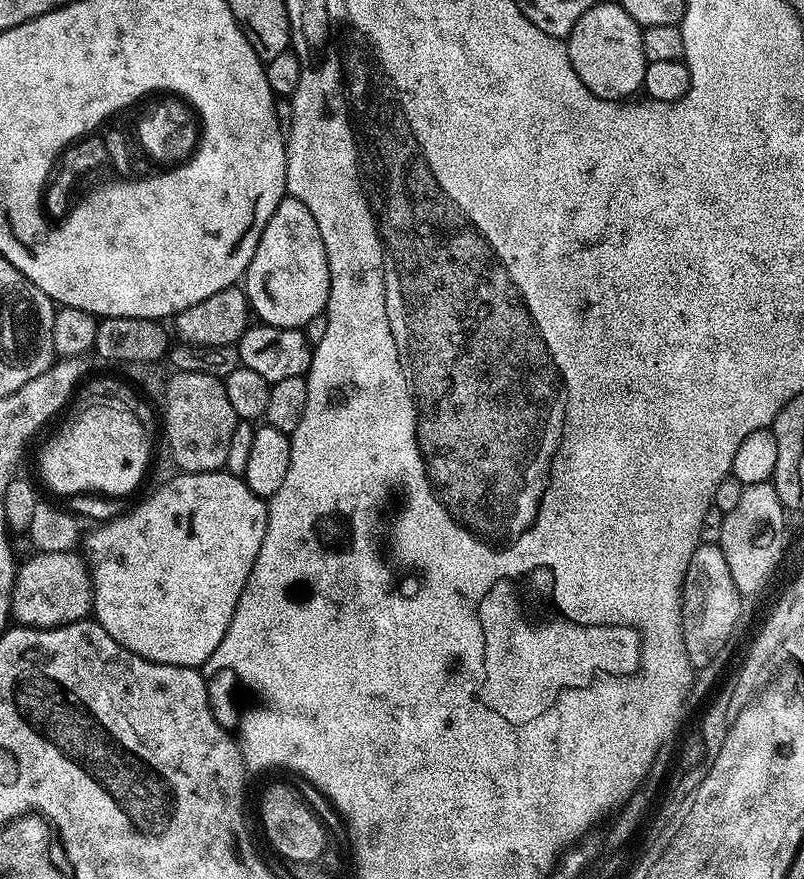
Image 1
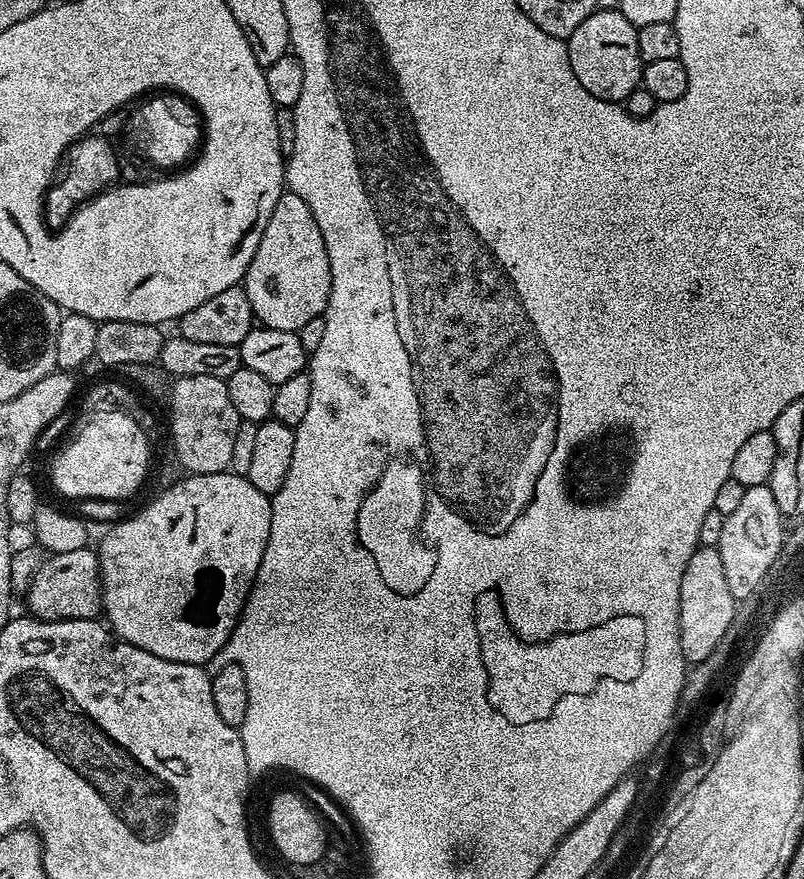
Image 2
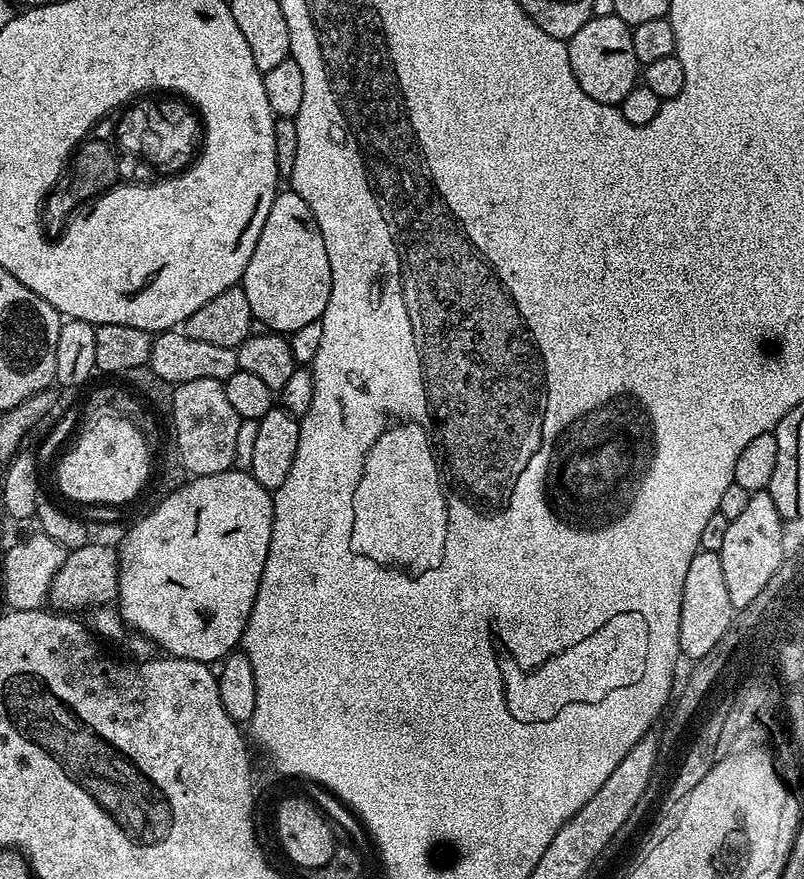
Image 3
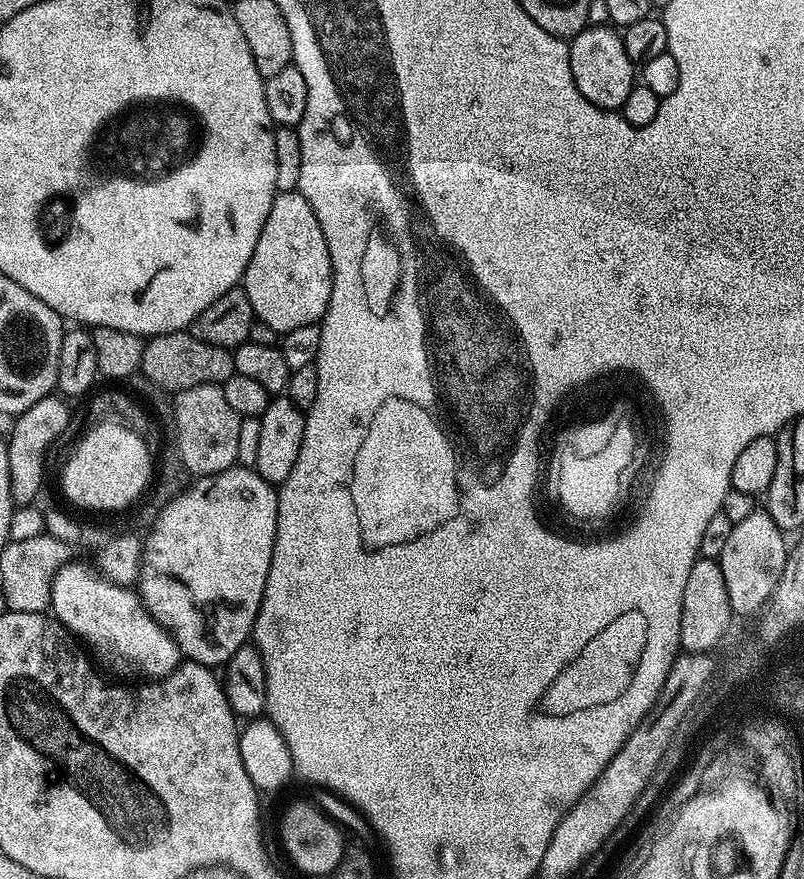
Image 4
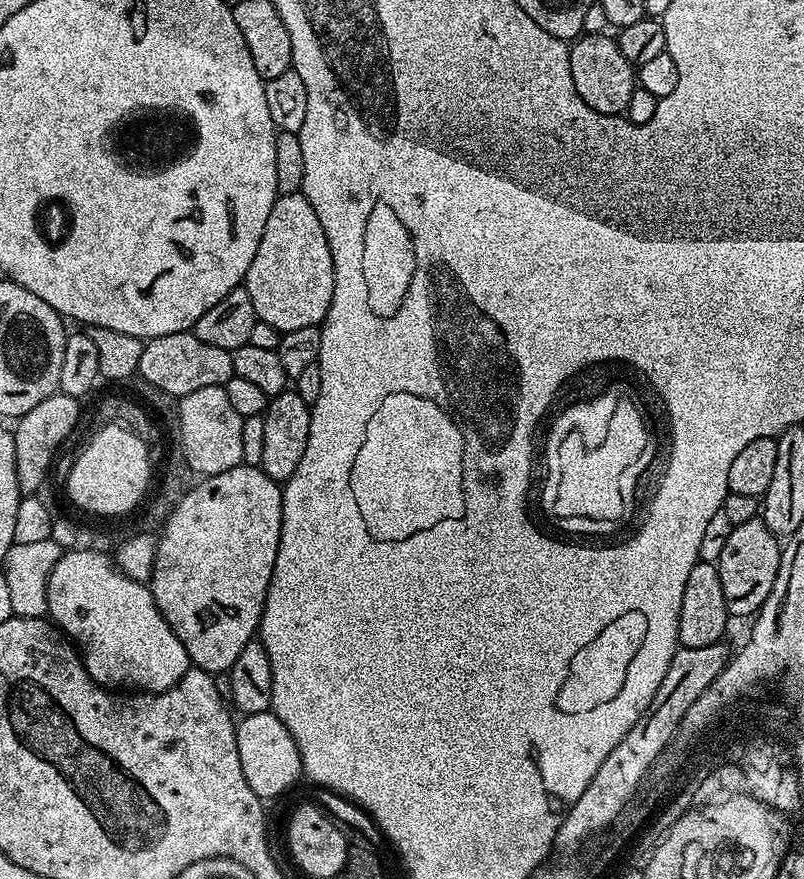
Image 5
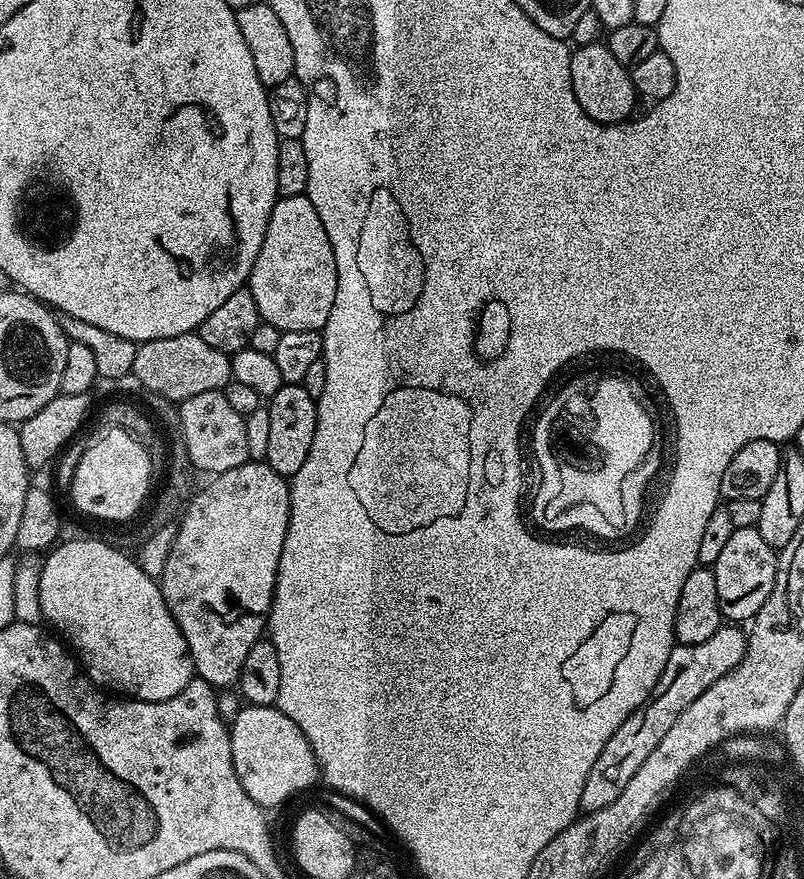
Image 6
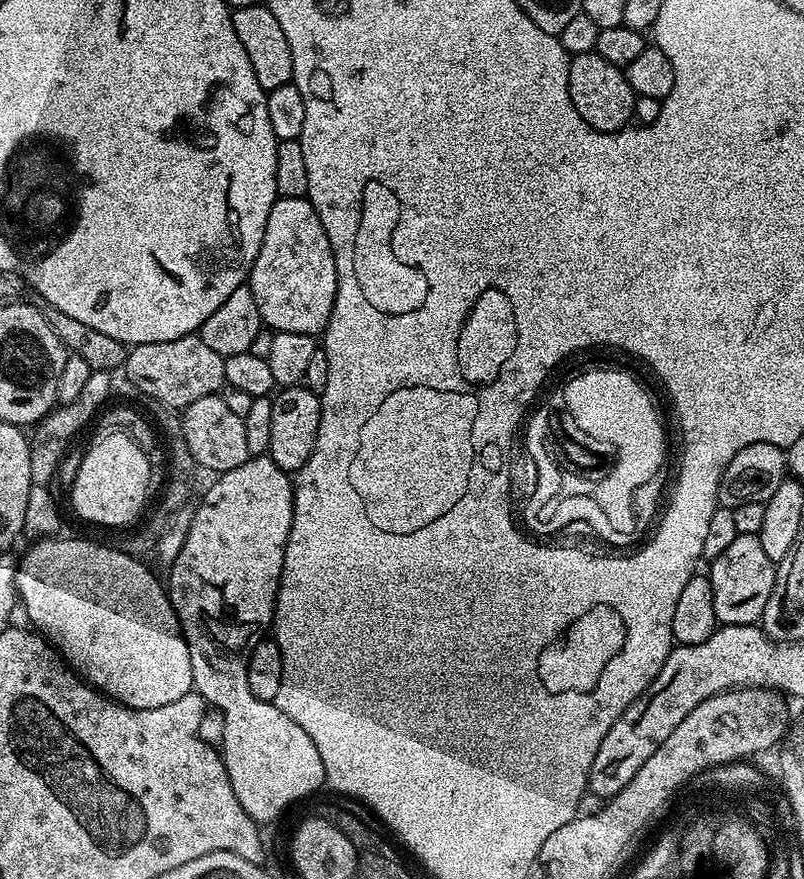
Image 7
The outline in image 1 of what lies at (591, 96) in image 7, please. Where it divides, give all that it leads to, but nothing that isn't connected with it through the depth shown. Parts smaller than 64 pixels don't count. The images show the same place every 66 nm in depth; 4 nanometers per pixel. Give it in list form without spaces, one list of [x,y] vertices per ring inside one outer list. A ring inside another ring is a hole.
[[[593,3],[592,7],[586,10],[586,14],[582,14],[582,18],[578,18],[578,22],[574,22],[571,34],[566,37],[570,62],[574,66],[574,74],[578,74],[578,78],[582,78],[586,90],[590,90],[595,96],[603,100],[624,102],[635,97],[637,95],[635,92],[639,93],[643,89],[644,75],[648,65],[648,59],[642,50],[643,37],[640,24],[634,22],[634,18],[630,18],[630,14],[626,14],[626,10],[620,3]]]

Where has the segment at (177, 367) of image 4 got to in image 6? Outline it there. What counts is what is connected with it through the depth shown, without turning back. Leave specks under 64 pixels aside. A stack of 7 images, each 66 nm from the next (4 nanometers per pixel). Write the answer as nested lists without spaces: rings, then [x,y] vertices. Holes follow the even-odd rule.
[[[196,332],[178,334],[174,338],[145,340],[134,354],[131,375],[136,376],[145,393],[164,396],[173,402],[194,398],[194,394],[206,394],[206,390],[221,391],[231,382],[232,358],[222,350],[202,342]]]

